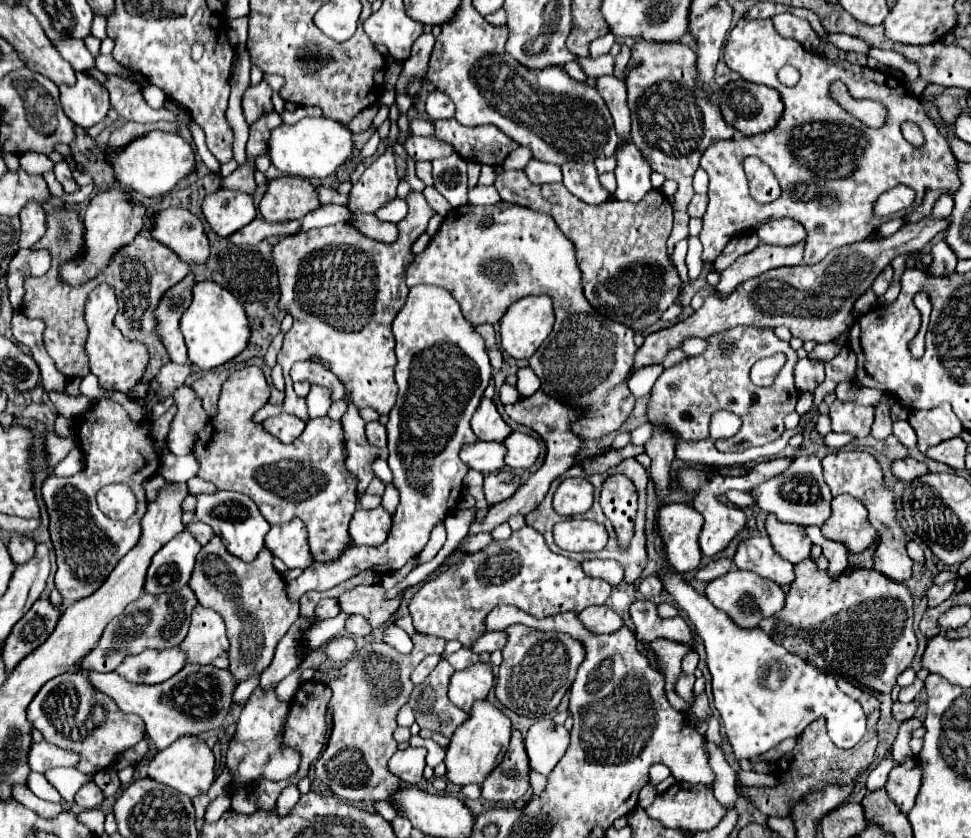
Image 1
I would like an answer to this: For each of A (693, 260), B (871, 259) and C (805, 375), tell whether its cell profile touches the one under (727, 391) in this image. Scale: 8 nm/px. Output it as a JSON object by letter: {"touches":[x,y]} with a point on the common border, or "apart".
{"A":"apart","B":{"touches":[740,325]},"C":{"touches":[794,377]}}

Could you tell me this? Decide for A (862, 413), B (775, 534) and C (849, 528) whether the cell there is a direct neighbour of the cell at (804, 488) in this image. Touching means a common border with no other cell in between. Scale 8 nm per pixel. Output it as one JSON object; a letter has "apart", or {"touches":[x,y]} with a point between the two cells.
{"A":"apart","B":{"touches":[784,521]},"C":{"touches":[831,512]}}

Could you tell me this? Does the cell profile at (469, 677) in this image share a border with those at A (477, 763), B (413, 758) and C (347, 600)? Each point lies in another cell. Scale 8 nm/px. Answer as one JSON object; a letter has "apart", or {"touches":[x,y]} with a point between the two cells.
{"A":{"touches":[475,702]},"B":"apart","C":"apart"}

